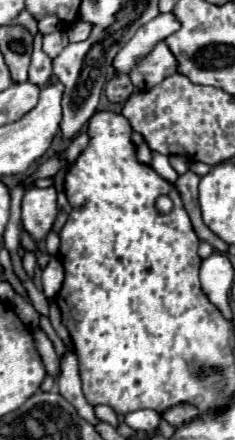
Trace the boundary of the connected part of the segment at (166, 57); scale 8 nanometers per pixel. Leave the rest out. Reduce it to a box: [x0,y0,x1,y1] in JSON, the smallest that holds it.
[130,44,178,92]

